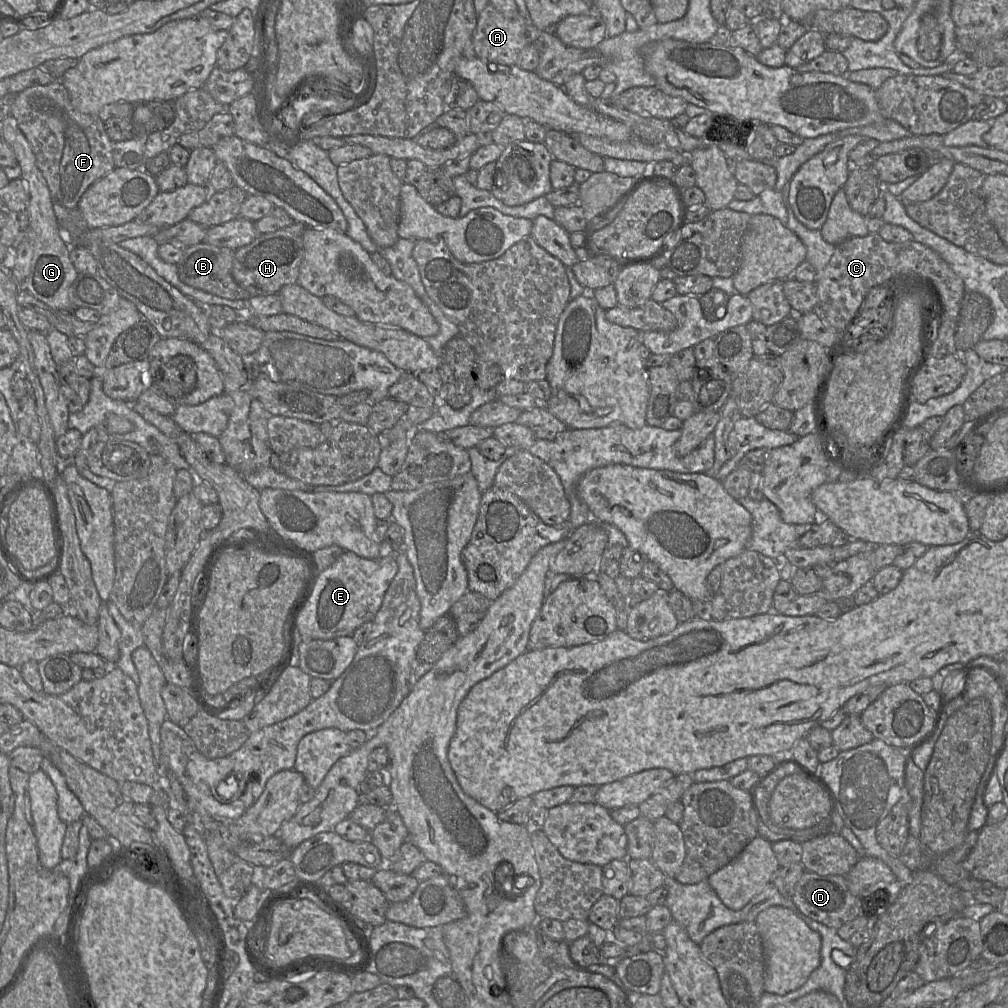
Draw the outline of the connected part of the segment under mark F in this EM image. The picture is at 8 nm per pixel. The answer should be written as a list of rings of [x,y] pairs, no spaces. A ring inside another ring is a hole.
[[[61,81],[30,87],[18,93],[11,109],[11,115],[16,119],[19,129],[29,142],[37,166],[47,182],[53,210],[62,232],[71,243],[78,240],[89,230],[78,208],[82,195],[94,182],[116,167],[112,154],[113,142],[106,133],[102,118],[98,115],[79,112],[73,106],[69,92]]]

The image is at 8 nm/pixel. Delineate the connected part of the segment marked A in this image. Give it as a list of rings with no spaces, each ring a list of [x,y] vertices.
[[[488,3],[479,14],[472,37],[476,57],[485,63],[511,66],[518,64],[523,49],[528,45],[526,36],[526,19],[519,13],[517,17],[508,18]]]

